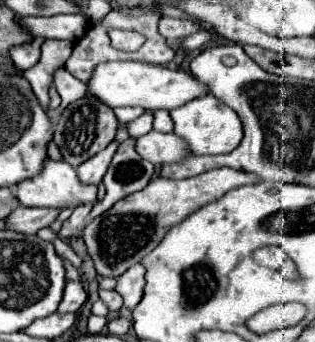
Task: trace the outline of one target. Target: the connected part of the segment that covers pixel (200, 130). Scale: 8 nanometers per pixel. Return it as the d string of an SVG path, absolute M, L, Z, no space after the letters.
M205 95L193 99L171 111L171 119L175 123L175 133L183 137L195 155L223 155L231 153L243 139L243 129L237 113L229 109L225 103L217 101L213 95Z

